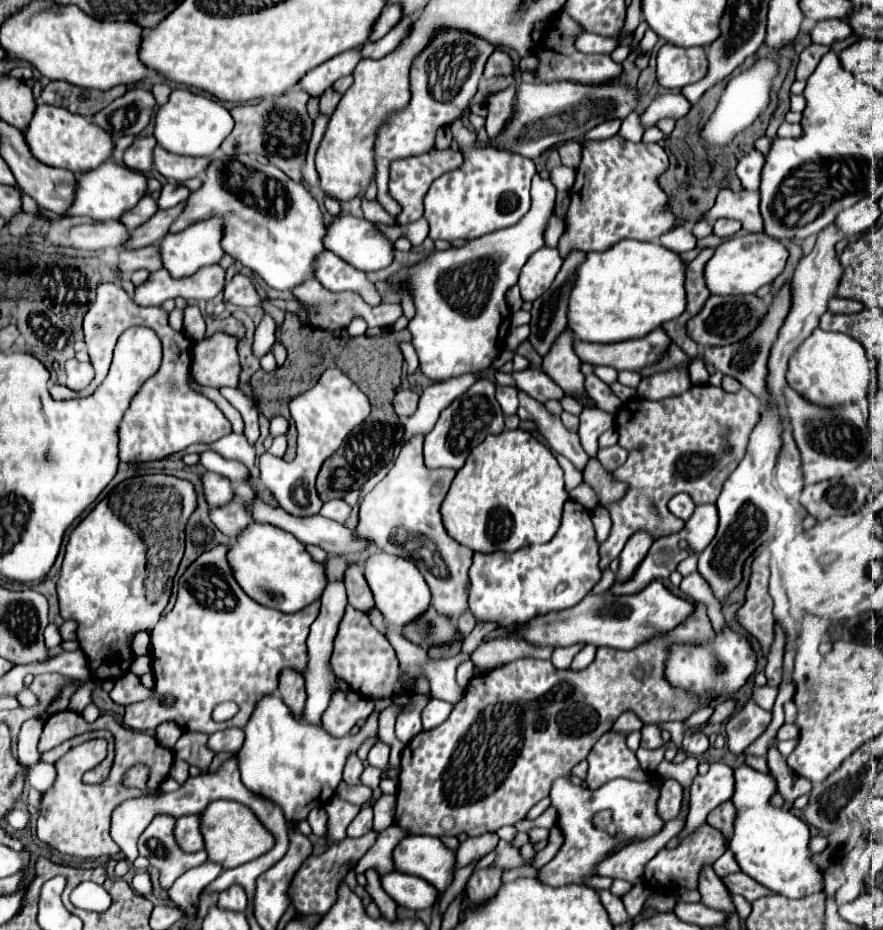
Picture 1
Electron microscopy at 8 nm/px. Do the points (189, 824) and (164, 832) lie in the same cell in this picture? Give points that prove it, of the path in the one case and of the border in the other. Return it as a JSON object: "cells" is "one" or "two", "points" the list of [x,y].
{"cells":"two","points":[[176,819],[175,836],[178,845],[180,845],[180,847],[184,851],[187,851],[188,853],[205,850]]}

